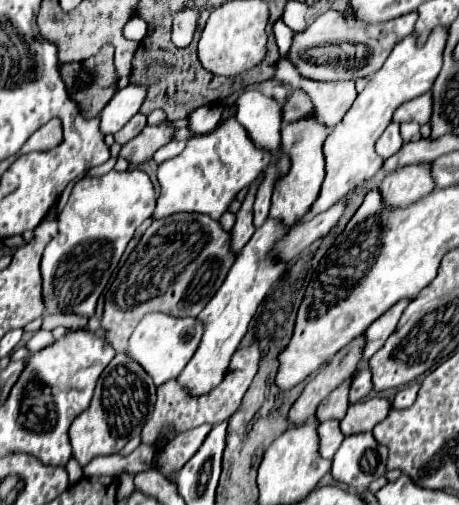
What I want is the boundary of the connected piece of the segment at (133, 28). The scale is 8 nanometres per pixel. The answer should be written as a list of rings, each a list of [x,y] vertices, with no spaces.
[[[138,16],[132,18],[128,22],[128,26],[124,28],[124,36],[130,38],[130,40],[136,40],[136,42],[140,42],[146,36],[146,32],[148,32],[148,24],[142,18],[138,18]]]

